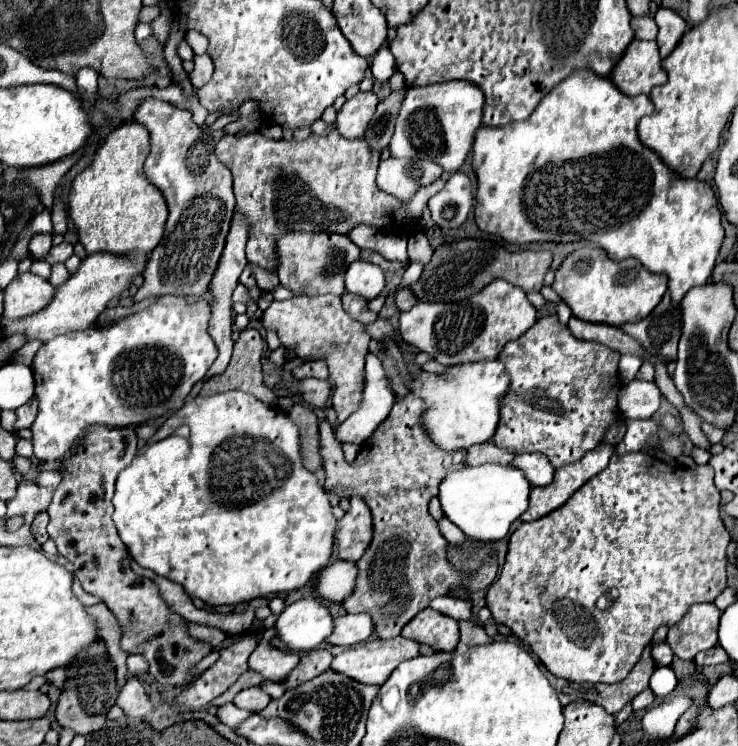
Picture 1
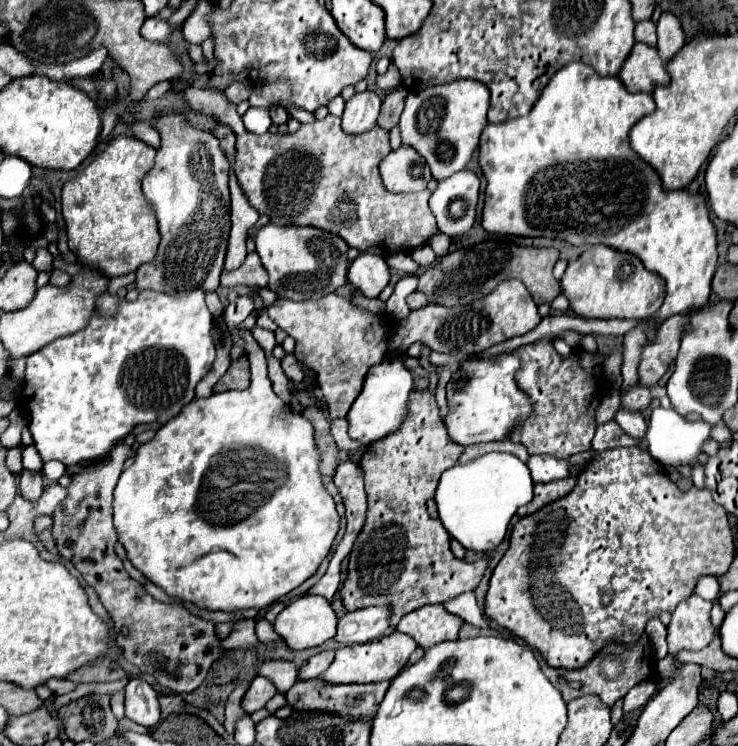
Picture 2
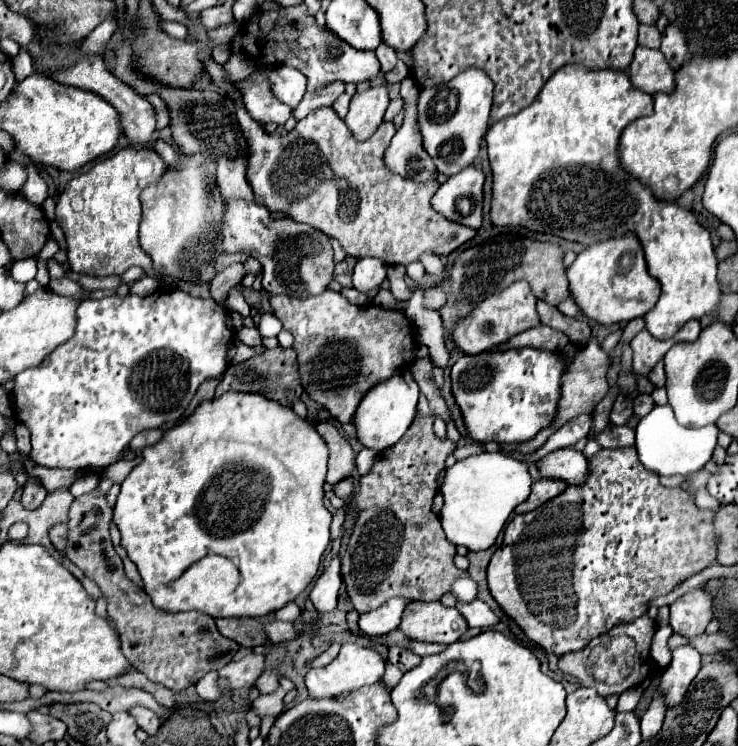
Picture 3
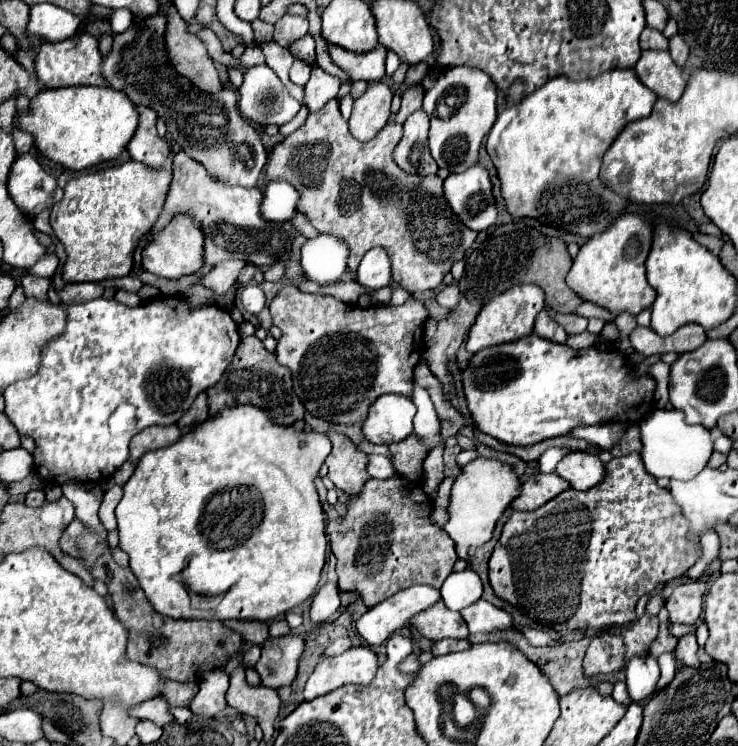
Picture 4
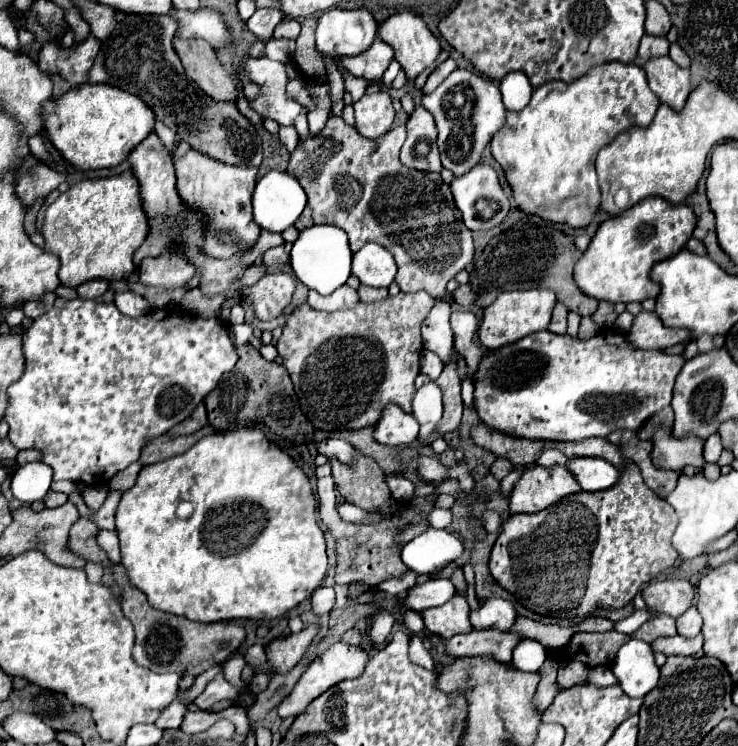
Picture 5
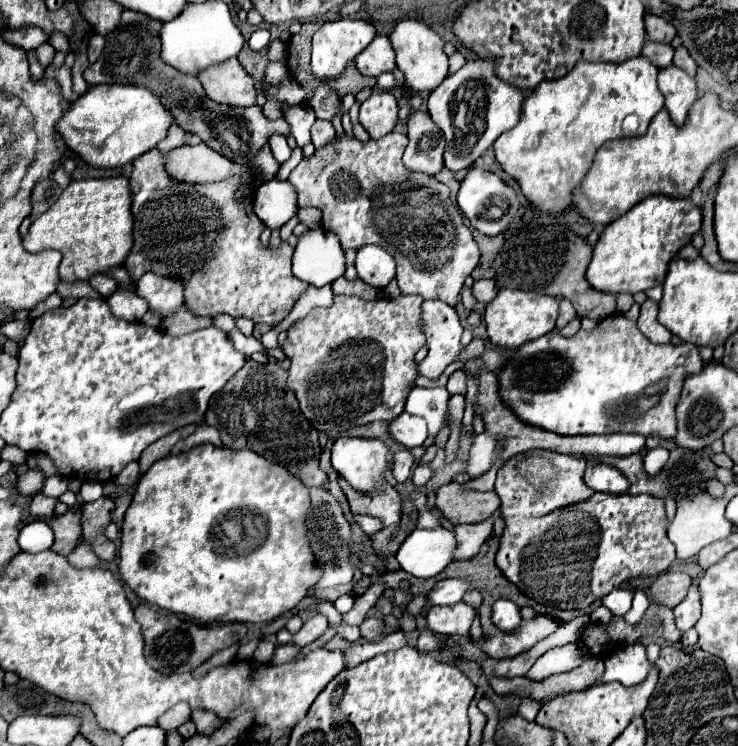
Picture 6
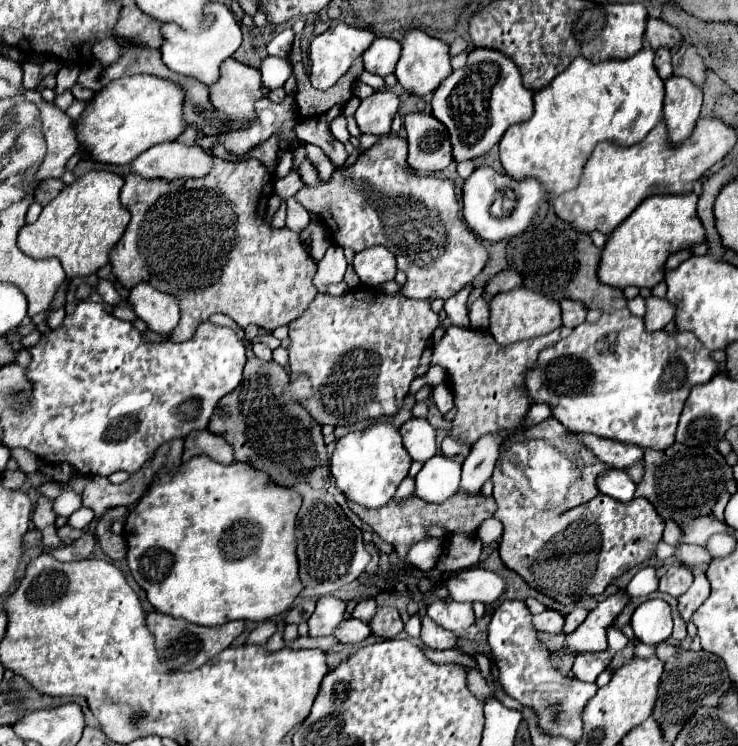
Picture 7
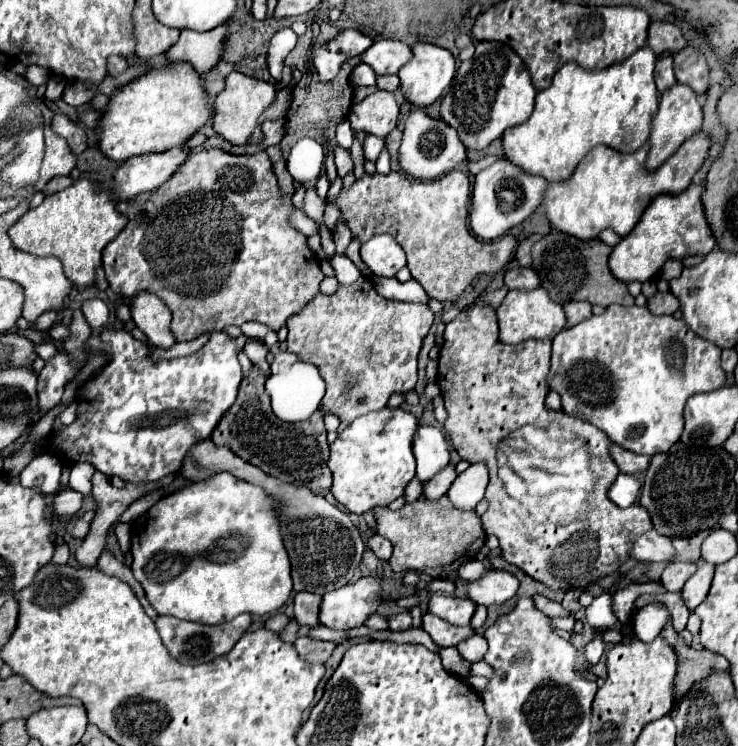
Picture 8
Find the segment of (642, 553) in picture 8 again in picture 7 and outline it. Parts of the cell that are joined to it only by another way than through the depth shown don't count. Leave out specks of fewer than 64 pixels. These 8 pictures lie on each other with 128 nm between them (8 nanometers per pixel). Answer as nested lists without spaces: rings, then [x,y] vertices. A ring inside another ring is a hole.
[[[680,544],[680,546],[674,548],[674,556],[684,566],[700,566],[700,564],[708,564],[710,562],[710,554],[706,552],[704,546]]]

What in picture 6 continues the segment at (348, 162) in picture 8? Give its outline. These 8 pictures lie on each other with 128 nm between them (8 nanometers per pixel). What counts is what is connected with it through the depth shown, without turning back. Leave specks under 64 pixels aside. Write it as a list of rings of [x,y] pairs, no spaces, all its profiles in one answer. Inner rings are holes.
[[[315,120],[310,130],[311,142],[316,149],[326,146],[333,141],[336,132],[332,123],[328,120]]]

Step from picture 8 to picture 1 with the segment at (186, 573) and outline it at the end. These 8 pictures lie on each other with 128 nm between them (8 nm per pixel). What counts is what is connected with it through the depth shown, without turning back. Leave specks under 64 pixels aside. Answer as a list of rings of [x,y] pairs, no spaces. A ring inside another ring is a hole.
[[[226,392],[210,398],[196,396],[182,408],[182,412],[168,418],[158,434],[170,434],[182,424],[190,428],[190,445],[187,439],[175,434],[148,444],[116,480],[112,498],[114,522],[128,552],[132,552],[132,558],[142,568],[172,582],[192,582],[178,578],[178,568],[202,552],[214,550],[236,554],[242,562],[250,562],[246,564],[246,578],[212,578],[212,584],[180,584],[188,596],[200,598],[210,606],[236,606],[240,602],[272,598],[280,592],[292,592],[304,586],[330,562],[338,520],[332,514],[328,492],[302,464],[300,428],[286,412],[264,404],[246,392]]]

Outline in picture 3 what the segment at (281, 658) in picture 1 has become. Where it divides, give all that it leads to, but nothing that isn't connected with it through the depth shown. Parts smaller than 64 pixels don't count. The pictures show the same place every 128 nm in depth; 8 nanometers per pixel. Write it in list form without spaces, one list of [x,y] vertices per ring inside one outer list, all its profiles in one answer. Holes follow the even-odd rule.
[[[284,678],[282,684],[280,684],[280,688],[278,688],[276,692],[272,692],[272,694],[260,694],[260,696],[252,702],[252,710],[254,710],[260,718],[264,718],[264,716],[278,718],[278,714],[282,714],[282,710],[284,710],[282,698],[284,698],[284,694],[286,694],[288,690],[292,690],[292,688],[294,688],[294,684],[292,684],[288,678]]]

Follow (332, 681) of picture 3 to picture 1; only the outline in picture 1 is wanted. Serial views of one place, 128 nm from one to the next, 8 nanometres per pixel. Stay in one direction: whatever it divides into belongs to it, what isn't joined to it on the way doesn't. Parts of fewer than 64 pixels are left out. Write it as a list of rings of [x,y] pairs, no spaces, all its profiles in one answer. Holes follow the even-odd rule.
[[[396,636],[392,640],[380,640],[380,638],[372,638],[364,644],[352,646],[348,650],[344,650],[342,654],[334,656],[332,660],[332,670],[338,674],[344,674],[356,682],[364,682],[364,684],[378,684],[382,686],[386,682],[386,678],[390,678],[390,674],[406,660],[416,658],[418,656],[418,648],[420,644],[416,644],[410,638],[404,636]]]

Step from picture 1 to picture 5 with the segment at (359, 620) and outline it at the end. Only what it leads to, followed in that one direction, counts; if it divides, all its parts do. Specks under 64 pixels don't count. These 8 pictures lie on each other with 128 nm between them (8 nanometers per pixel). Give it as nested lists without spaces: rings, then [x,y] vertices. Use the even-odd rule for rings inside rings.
[[[444,578],[428,580],[428,582],[416,584],[412,590],[408,590],[404,606],[408,610],[422,612],[426,608],[446,604],[454,594],[456,594],[456,588],[454,588],[454,584],[450,580],[444,580]],[[384,610],[384,612],[378,612],[378,614],[374,616],[374,624],[372,624],[372,628],[370,628],[372,640],[374,640],[376,644],[386,642],[386,640],[388,640],[388,634],[390,634],[390,630],[392,630],[392,626],[394,626],[392,614],[386,612],[386,610]]]

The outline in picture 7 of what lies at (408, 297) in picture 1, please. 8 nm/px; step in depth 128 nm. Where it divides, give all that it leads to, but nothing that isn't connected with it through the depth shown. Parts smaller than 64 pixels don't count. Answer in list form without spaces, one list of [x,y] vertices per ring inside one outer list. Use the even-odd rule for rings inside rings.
[[[508,268],[508,270],[502,270],[500,274],[496,274],[494,278],[490,278],[490,282],[486,284],[486,294],[494,296],[494,294],[500,294],[500,292],[508,292],[512,288],[518,288],[522,286],[522,274],[514,268]]]

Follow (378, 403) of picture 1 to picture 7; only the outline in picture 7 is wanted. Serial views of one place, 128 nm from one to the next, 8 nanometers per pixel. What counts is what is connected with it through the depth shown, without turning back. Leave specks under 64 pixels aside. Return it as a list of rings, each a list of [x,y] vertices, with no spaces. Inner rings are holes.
[[[410,418],[400,426],[402,438],[404,438],[404,448],[412,456],[412,460],[418,462],[428,462],[438,454],[436,446],[436,430],[428,424],[424,418]]]

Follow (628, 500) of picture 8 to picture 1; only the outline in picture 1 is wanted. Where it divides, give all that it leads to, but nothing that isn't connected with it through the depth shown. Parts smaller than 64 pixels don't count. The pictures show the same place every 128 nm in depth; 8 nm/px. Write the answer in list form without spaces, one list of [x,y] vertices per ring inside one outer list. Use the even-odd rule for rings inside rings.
[[[518,454],[512,464],[518,464],[526,472],[532,486],[546,486],[554,478],[554,466],[542,454]]]

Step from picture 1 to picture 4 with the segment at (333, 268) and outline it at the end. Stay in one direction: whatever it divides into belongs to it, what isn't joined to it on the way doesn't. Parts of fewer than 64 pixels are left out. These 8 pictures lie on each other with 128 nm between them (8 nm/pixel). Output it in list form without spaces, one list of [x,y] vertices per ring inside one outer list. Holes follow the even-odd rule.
[[[178,152],[174,156],[174,178],[170,192],[151,233],[161,231],[166,222],[170,222],[172,214],[188,214],[204,232],[204,264],[218,264],[228,258],[242,258],[248,262],[252,260],[258,266],[288,260],[286,278],[294,278],[296,274],[302,274],[302,268],[298,268],[298,248],[306,242],[306,238],[296,232],[292,224],[276,226],[262,220],[258,216],[260,200],[262,192],[258,188],[222,182],[210,176],[200,162],[192,160],[184,152]]]

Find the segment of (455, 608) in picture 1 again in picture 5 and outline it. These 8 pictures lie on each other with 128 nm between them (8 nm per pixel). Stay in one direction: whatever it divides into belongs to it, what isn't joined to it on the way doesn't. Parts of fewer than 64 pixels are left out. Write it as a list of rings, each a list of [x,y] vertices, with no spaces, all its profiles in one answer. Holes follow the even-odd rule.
[[[488,598],[478,612],[470,614],[474,628],[502,628],[510,630],[516,620],[514,606],[504,598]]]

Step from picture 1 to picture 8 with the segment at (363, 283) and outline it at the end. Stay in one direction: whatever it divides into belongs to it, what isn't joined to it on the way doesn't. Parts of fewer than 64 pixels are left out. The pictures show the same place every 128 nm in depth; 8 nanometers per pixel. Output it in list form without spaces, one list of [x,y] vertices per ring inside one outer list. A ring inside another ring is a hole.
[[[376,234],[360,246],[362,262],[372,270],[374,276],[392,278],[400,268],[406,266],[406,254],[388,234]]]

